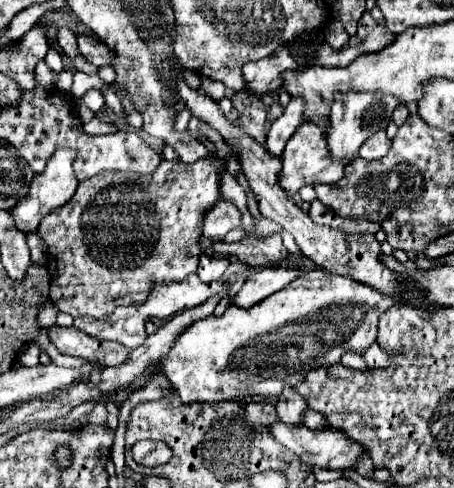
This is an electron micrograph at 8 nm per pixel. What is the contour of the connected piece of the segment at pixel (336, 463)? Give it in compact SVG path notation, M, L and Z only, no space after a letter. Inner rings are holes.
M282 421L272 425L272 435L278 443L288 447L292 453L296 453L304 463L312 467L322 467L322 469L350 469L356 461L356 457L364 451L356 441L348 441L346 435L340 431L324 429L324 431L312 431L308 427L296 427L296 425L286 425Z

